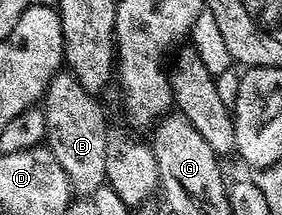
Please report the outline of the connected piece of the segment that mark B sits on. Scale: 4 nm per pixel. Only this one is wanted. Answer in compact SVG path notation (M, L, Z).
M61 70L51 79L43 99L46 115L46 145L54 154L58 165L69 178L72 193L79 198L89 198L106 183L107 144L109 127L102 106L92 93L85 91L74 73Z

